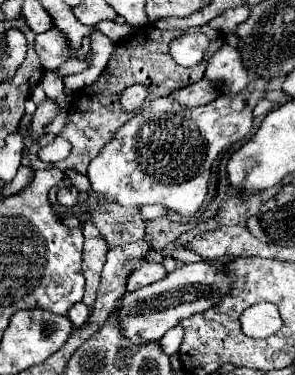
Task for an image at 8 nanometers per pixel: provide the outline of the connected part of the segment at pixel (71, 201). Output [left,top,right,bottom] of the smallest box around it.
[56,185,78,207]

